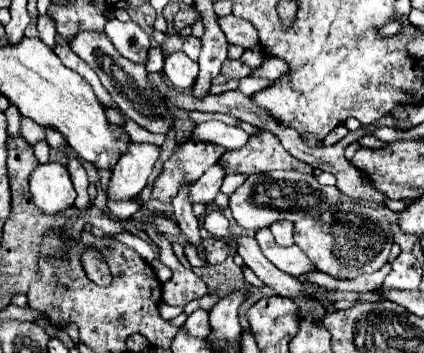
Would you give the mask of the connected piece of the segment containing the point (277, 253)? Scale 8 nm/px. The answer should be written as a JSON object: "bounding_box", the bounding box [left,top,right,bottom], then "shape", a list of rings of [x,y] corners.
{"bounding_box":[255,228,315,276],"shape":[[[263,228],[261,232],[257,232],[255,238],[257,238],[265,258],[271,260],[279,270],[289,272],[293,276],[301,276],[309,270],[315,270],[313,264],[309,264],[309,258],[299,250],[299,246],[291,246],[291,248],[279,246],[269,228]]]}

